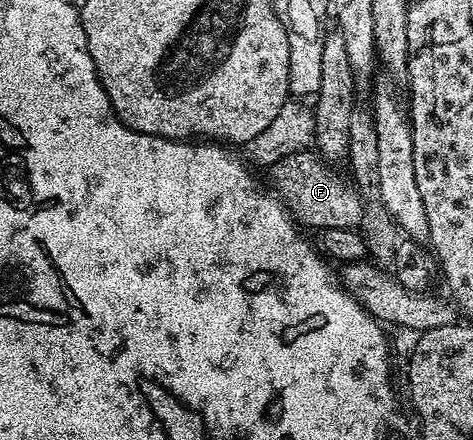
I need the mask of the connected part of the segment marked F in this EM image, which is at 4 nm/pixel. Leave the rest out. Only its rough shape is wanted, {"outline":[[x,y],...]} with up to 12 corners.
{"outline":[[314,150],[269,165],[303,229],[358,228],[360,192]]}

